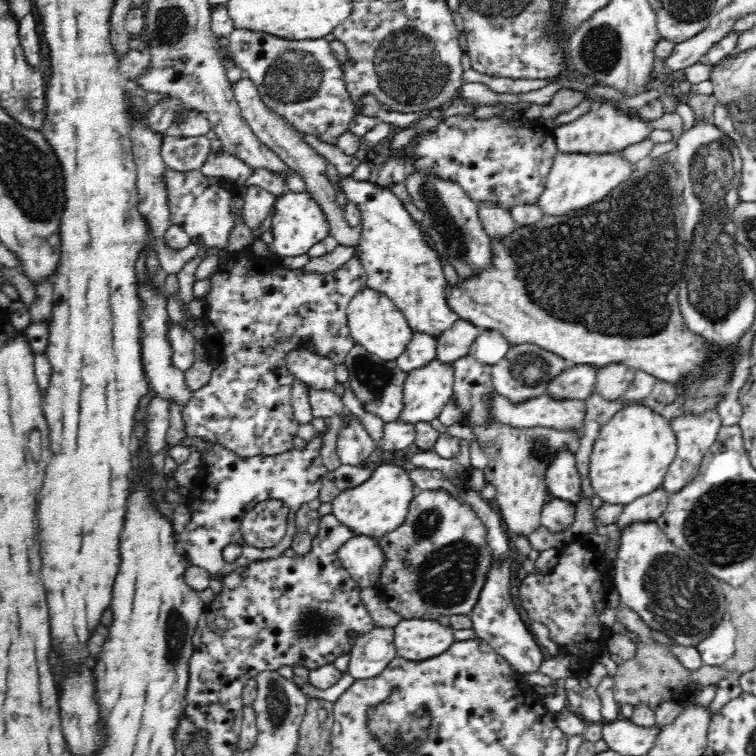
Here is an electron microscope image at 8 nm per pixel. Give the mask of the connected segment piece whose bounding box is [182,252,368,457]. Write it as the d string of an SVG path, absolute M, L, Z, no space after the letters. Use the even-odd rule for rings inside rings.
M238 252L228 254L224 260L221 260L216 272L212 272L209 275L209 279L210 291L204 297L206 299L207 311L201 320L206 329L204 342L208 346L208 355L212 360L213 367L209 381L202 388L191 391L190 398L185 402L182 410L183 434L185 436L202 436L211 442L222 443L232 452L243 457L256 455L272 456L284 452L286 449L291 449L293 447L292 440L297 436L299 422L294 416L290 398L291 384L295 376L288 369L288 365L285 364L286 359L288 359L290 352L300 347L306 347L308 351L312 351L313 354L318 356L329 358L336 365L344 364L350 350L355 346L355 342L349 333L349 326L347 325L347 306L354 295L368 287L366 269L364 269L360 260L352 258L342 268L338 268L338 270L334 270L330 274L308 274L307 272L302 272L301 269L290 270L284 266L275 266L270 270L262 270L255 265L253 257L246 257L243 253Z

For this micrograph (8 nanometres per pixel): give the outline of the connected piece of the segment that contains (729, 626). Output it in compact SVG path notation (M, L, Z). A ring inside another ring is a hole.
M729 614L725 615L725 620L713 631L713 634L702 640L696 648L701 654L702 662L704 665L720 666L724 664L726 660L730 660L734 654L736 654L736 628L729 618Z

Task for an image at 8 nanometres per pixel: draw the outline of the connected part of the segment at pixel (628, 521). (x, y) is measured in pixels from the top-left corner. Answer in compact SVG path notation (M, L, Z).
M657 488L654 492L639 496L630 504L624 505L623 512L615 524L624 528L638 522L655 522L666 510L668 502L669 495L661 488Z

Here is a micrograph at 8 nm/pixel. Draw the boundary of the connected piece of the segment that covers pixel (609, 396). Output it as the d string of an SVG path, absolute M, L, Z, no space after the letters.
M609 364L598 369L596 390L604 400L620 400L635 379L636 369L625 364Z

